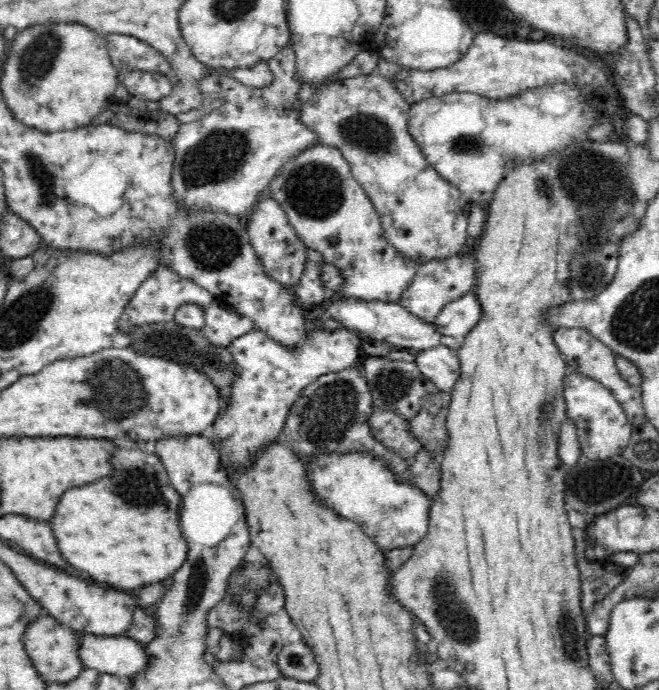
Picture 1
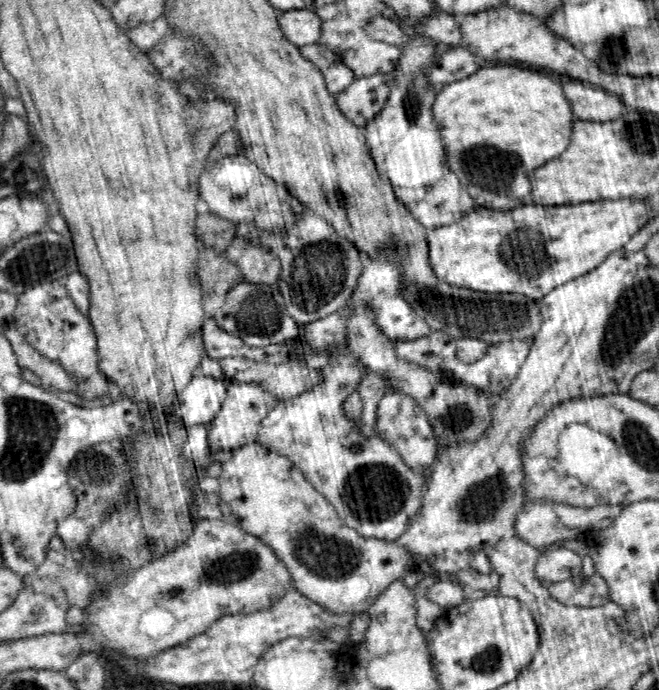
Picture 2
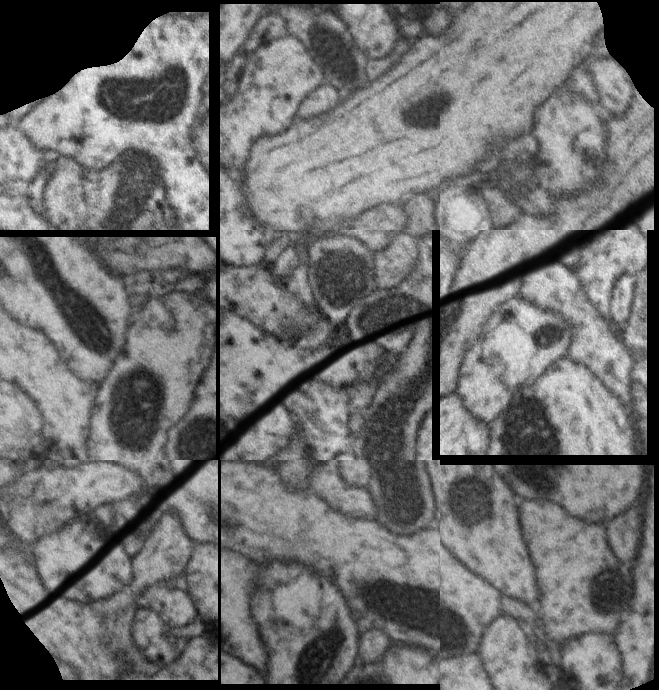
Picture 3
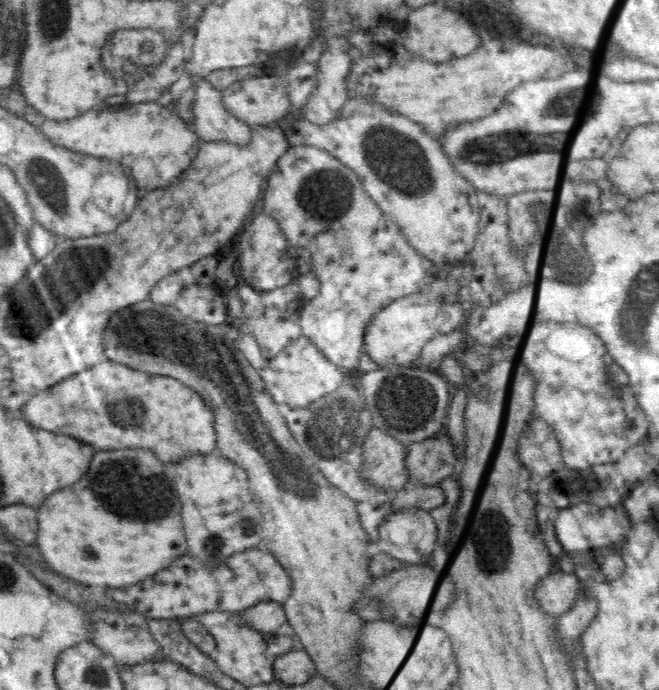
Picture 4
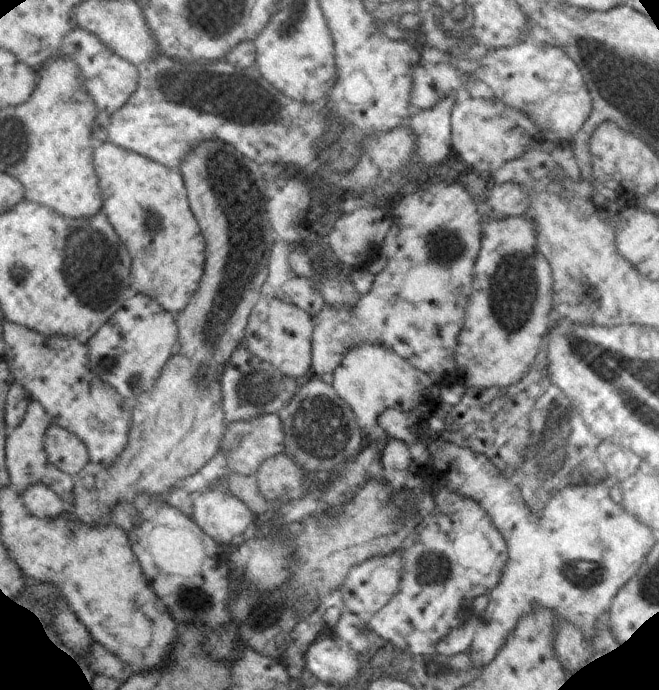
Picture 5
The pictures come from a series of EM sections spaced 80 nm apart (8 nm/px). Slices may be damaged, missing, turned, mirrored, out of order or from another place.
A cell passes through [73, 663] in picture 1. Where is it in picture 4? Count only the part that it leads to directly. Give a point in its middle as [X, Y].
[89, 678]

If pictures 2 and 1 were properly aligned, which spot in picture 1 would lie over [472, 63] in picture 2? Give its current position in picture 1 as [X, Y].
[134, 593]

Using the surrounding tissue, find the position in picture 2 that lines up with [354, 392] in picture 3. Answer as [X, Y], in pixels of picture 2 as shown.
[395, 323]

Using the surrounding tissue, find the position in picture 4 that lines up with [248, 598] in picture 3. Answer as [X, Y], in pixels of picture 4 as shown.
[133, 154]

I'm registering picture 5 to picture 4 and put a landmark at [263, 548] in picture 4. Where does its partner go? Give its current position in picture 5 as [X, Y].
[126, 407]

